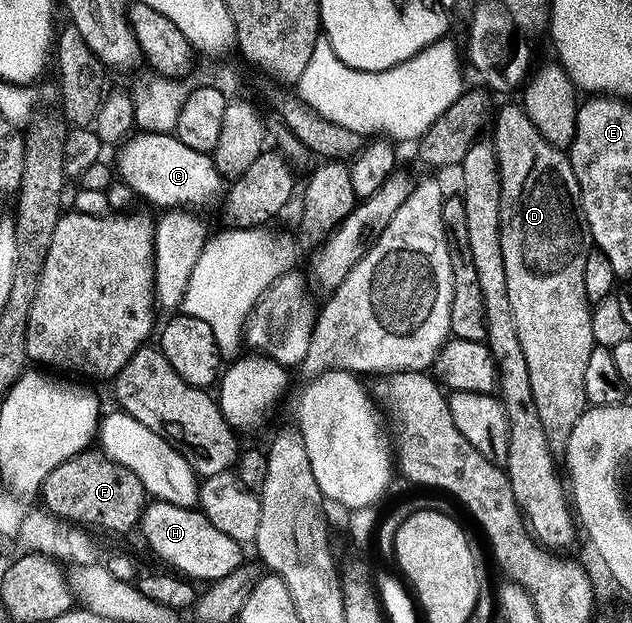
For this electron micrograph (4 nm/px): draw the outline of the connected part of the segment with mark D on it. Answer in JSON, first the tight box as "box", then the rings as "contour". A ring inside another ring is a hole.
{"box":[492,102,596,453],"contour":[[[517,102],[506,103],[496,111],[494,135],[492,142],[498,153],[498,172],[502,178],[502,196],[500,197],[500,253],[504,253],[504,281],[508,281],[508,301],[512,304],[512,317],[516,321],[516,333],[520,341],[520,349],[524,351],[524,361],[528,363],[528,381],[532,387],[532,401],[536,405],[536,413],[540,415],[540,425],[544,427],[550,450],[558,453],[565,448],[568,437],[579,417],[588,409],[584,393],[584,369],[588,365],[588,353],[596,346],[592,337],[592,321],[590,320],[591,304],[588,302],[584,289],[584,267],[592,250],[590,230],[586,228],[586,218],[582,212],[580,201],[580,184],[576,181],[576,173],[570,167],[570,156],[563,148],[553,147],[528,121],[528,113]]]}

